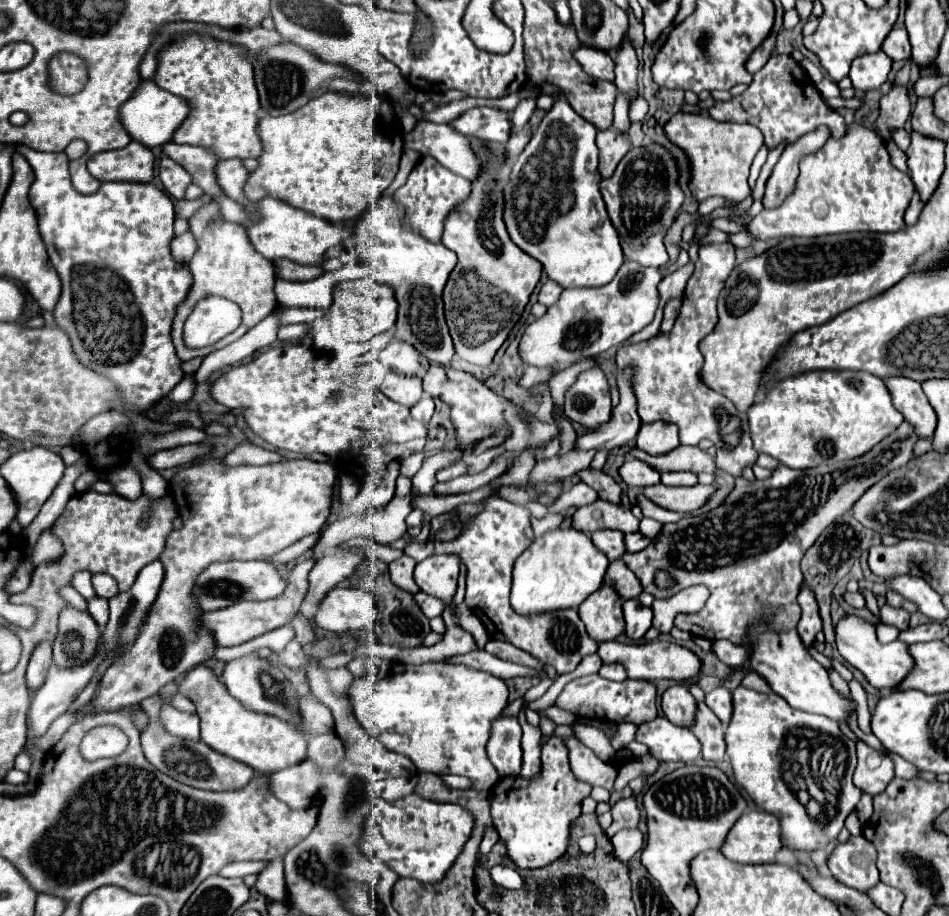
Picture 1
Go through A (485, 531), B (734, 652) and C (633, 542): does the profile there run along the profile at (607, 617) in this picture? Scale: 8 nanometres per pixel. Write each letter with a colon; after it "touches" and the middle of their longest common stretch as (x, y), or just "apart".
A: touches (585, 627)
B: apart
C: apart

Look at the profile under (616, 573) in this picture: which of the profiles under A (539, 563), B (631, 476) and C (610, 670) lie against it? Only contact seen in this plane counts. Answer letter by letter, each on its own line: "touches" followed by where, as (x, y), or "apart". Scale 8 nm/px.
A: touches (605, 572)
B: apart
C: apart

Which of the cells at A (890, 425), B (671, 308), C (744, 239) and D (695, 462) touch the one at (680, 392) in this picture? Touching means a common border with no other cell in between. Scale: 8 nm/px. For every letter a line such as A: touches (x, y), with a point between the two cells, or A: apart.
A: touches (750, 434)
B: touches (675, 318)
C: touches (731, 244)
D: touches (689, 445)

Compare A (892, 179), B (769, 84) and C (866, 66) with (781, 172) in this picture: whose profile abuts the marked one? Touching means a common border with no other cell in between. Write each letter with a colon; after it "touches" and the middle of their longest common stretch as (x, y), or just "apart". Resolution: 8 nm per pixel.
A: touches (797, 176)
B: touches (812, 131)
C: apart

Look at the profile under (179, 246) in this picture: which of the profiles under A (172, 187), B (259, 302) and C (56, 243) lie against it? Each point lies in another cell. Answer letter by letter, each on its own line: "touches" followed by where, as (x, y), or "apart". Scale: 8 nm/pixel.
A: apart
B: touches (196, 245)
C: touches (173, 256)

